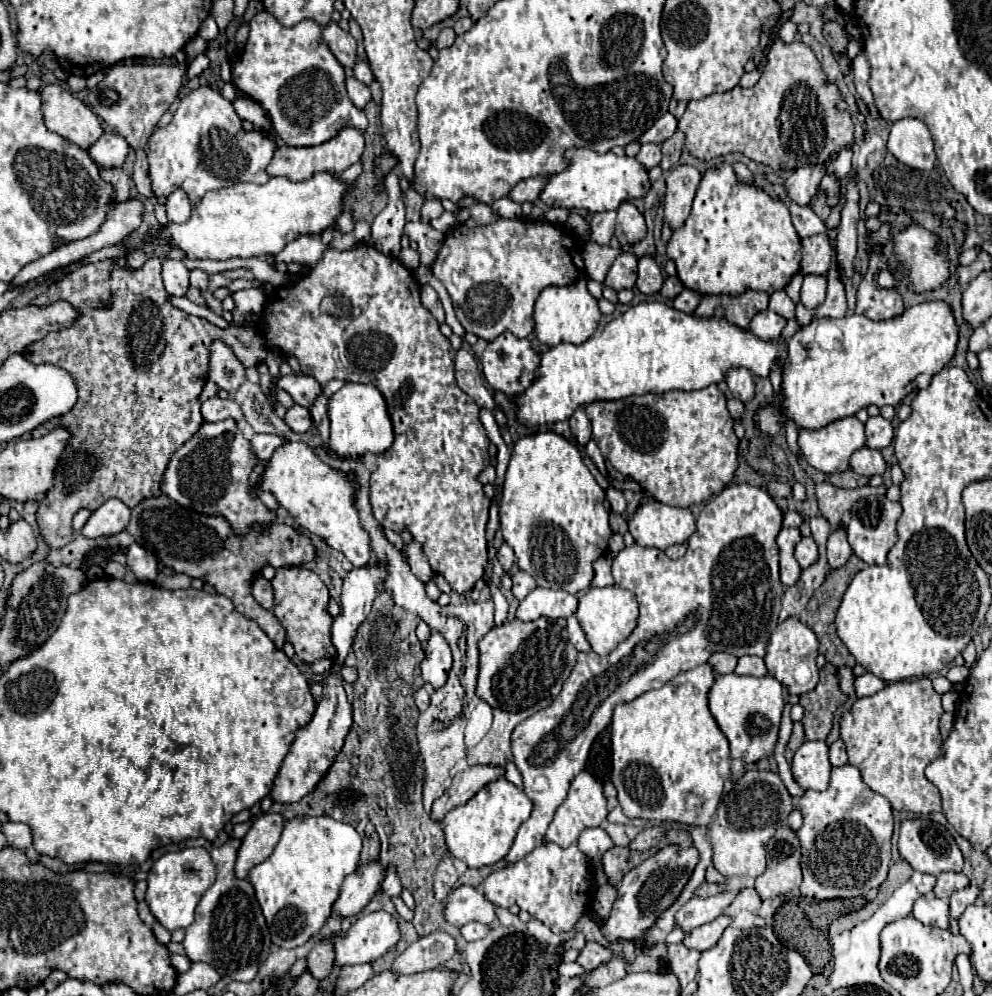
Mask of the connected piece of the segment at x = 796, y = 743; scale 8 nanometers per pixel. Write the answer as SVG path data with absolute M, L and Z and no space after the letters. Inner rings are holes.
M794 722L792 738L790 738L788 746L786 746L786 760L788 760L788 762L792 760L794 752L796 752L796 750L802 746L802 742L804 742L804 728L802 728L802 724L800 724L800 722Z

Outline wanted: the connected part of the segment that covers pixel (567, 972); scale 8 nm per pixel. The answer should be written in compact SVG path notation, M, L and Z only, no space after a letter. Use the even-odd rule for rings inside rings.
M570 962L570 964L560 964L558 974L560 974L560 980L570 980L570 978L574 978L578 974L584 974L584 970L576 962Z

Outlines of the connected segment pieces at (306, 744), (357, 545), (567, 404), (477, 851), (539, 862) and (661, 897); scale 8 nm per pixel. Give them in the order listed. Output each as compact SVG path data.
M328 676L324 684L324 700L318 704L310 724L296 734L294 744L280 768L280 774L274 782L270 796L276 802L298 802L300 798L304 798L326 774L326 768L330 768L330 764L334 762L334 756L340 752L344 736L348 734L350 726L352 726L352 708L350 702L346 700L342 680L338 676Z
M286 442L268 462L262 488L272 492L290 516L312 534L320 536L328 546L342 552L354 566L368 564L372 558L370 534L362 528L356 510L356 494L360 490L354 472L342 472L322 462L306 442Z
M642 302L630 306L630 310L610 320L598 336L592 336L580 346L574 344L556 344L546 352L538 352L540 364L536 368L534 382L514 398L516 406L516 420L526 428L538 426L552 426L556 422L568 420L576 408L588 406L600 400L620 400L626 396L640 396L640 394L664 394L668 390L702 390L710 384L724 380L724 372L728 368L744 366L758 376L768 376L772 368L786 360L786 344L782 338L772 342L762 342L750 336L748 330L734 328L726 320L712 320L712 318L696 318L692 314L678 312L664 302Z
M500 778L486 784L480 792L476 792L464 806L454 808L446 814L442 828L446 836L446 846L450 854L462 860L468 868L484 868L500 862L510 850L520 824L532 814L534 804L524 794L524 790L516 788L512 782Z
M544 842L518 864L490 874L482 882L482 890L492 904L500 908L510 908L512 904L516 904L520 906L520 910L530 912L532 918L546 924L554 934L572 932L580 916L588 912L588 906L594 898L592 862L578 848L578 844L560 848L558 844Z
M666 844L664 848L658 848L654 856L646 858L642 864L632 868L618 886L618 898L612 906L612 912L608 920L602 926L602 934L606 940L618 942L618 940L640 940L650 928L654 928L656 920L678 900L680 892L688 884L696 864L700 860L700 852L694 846L676 846Z

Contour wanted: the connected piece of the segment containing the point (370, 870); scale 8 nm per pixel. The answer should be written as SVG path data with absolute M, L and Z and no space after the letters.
M372 860L368 864L358 866L358 870L344 880L340 898L334 902L334 912L338 912L340 916L354 916L362 912L364 906L378 892L382 880L384 880L382 862Z

